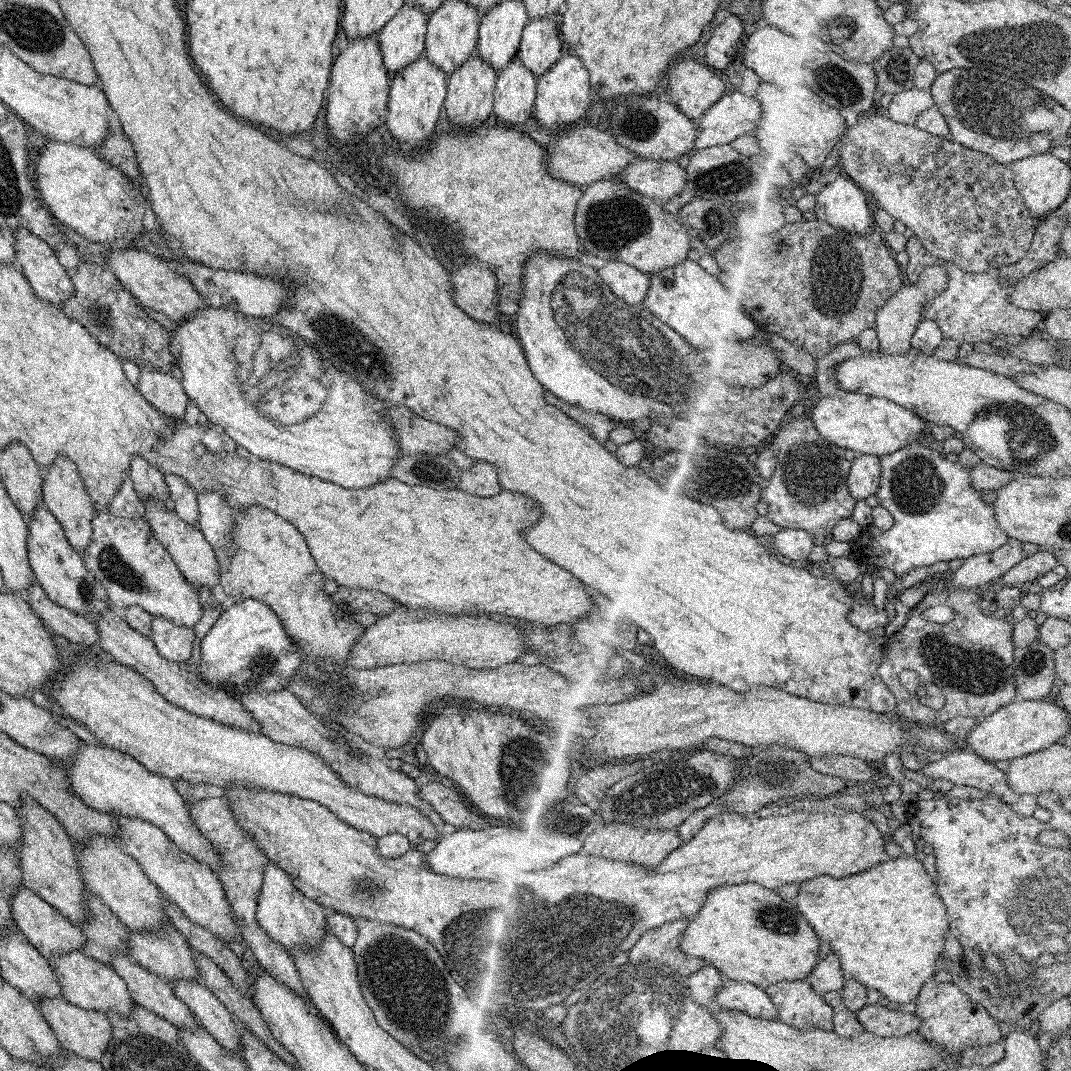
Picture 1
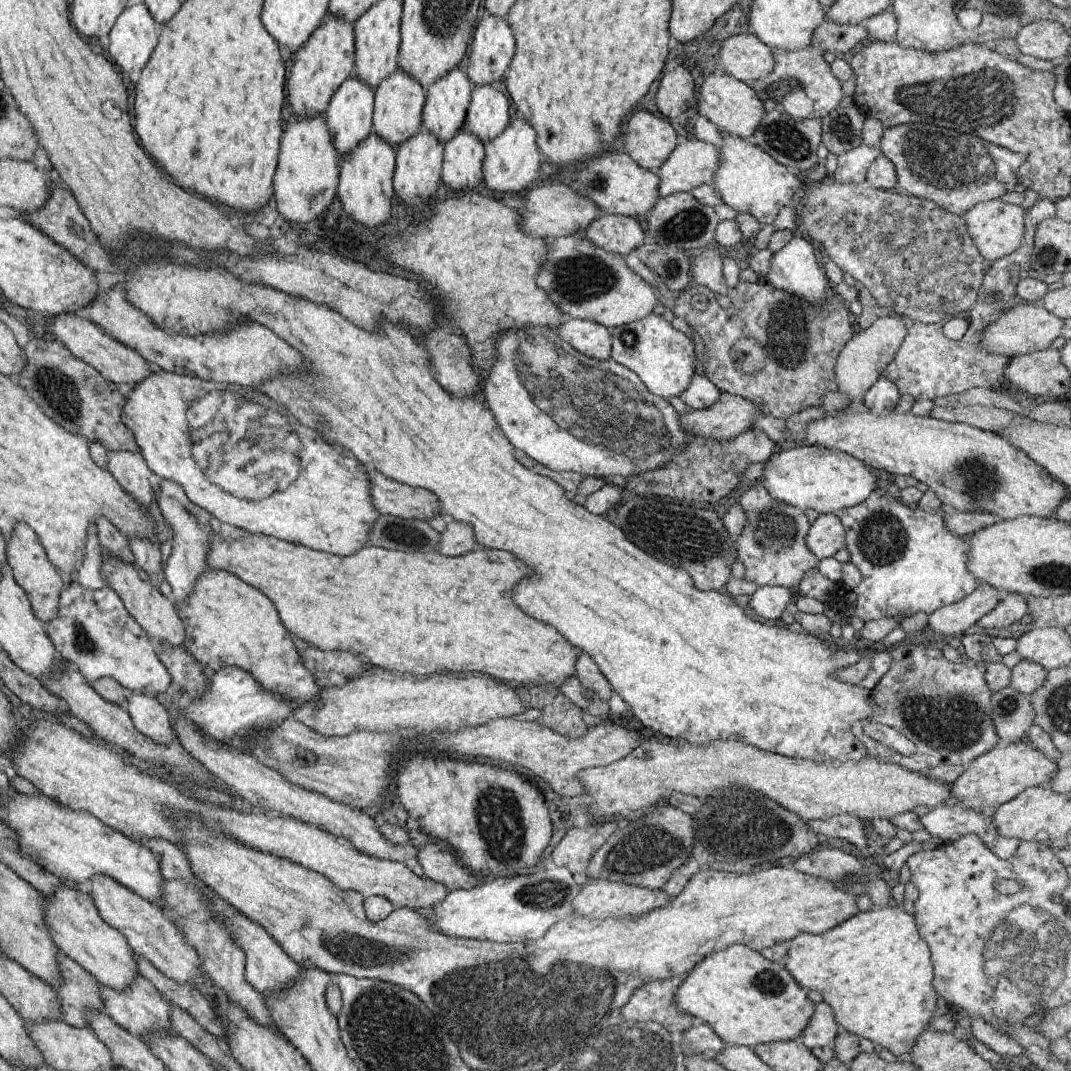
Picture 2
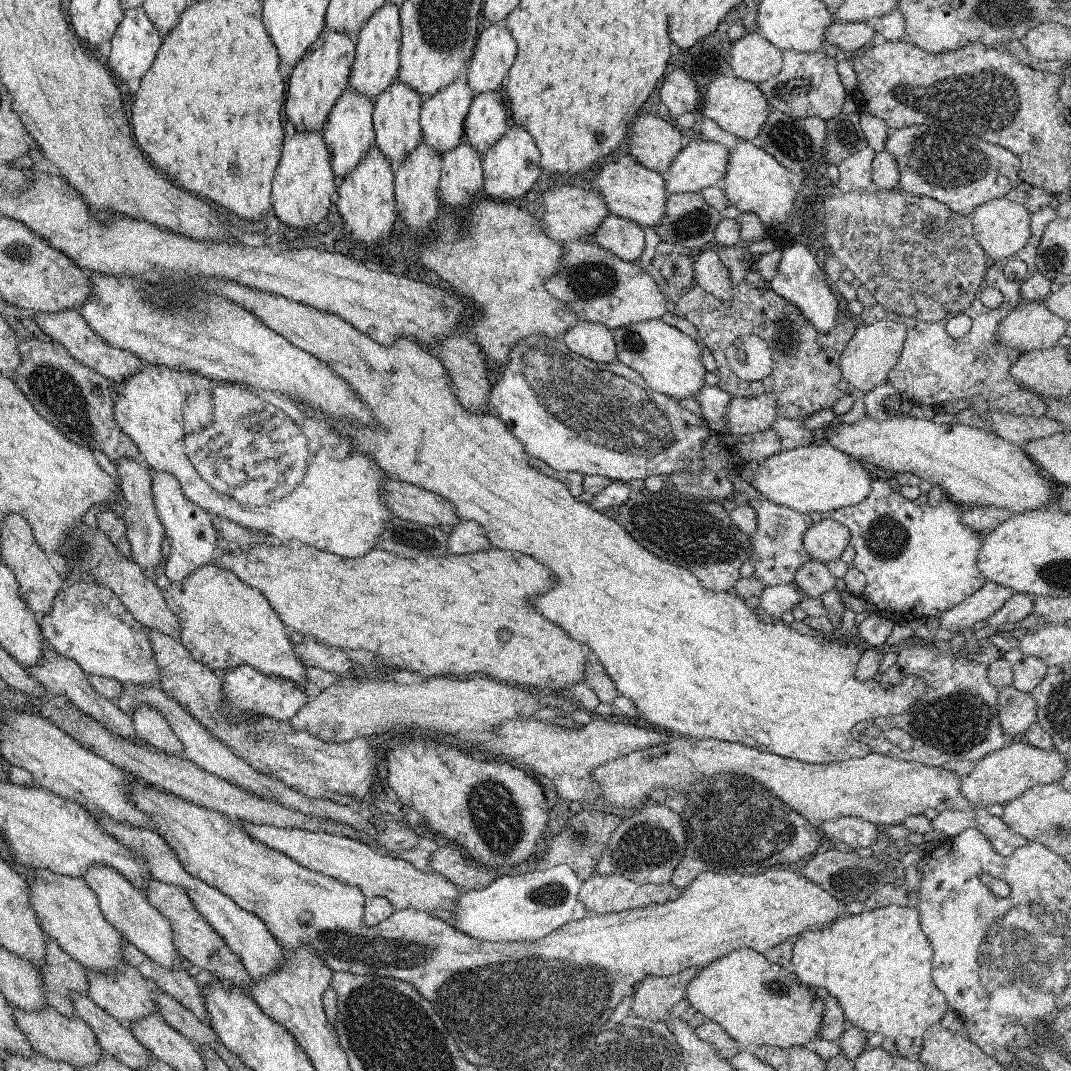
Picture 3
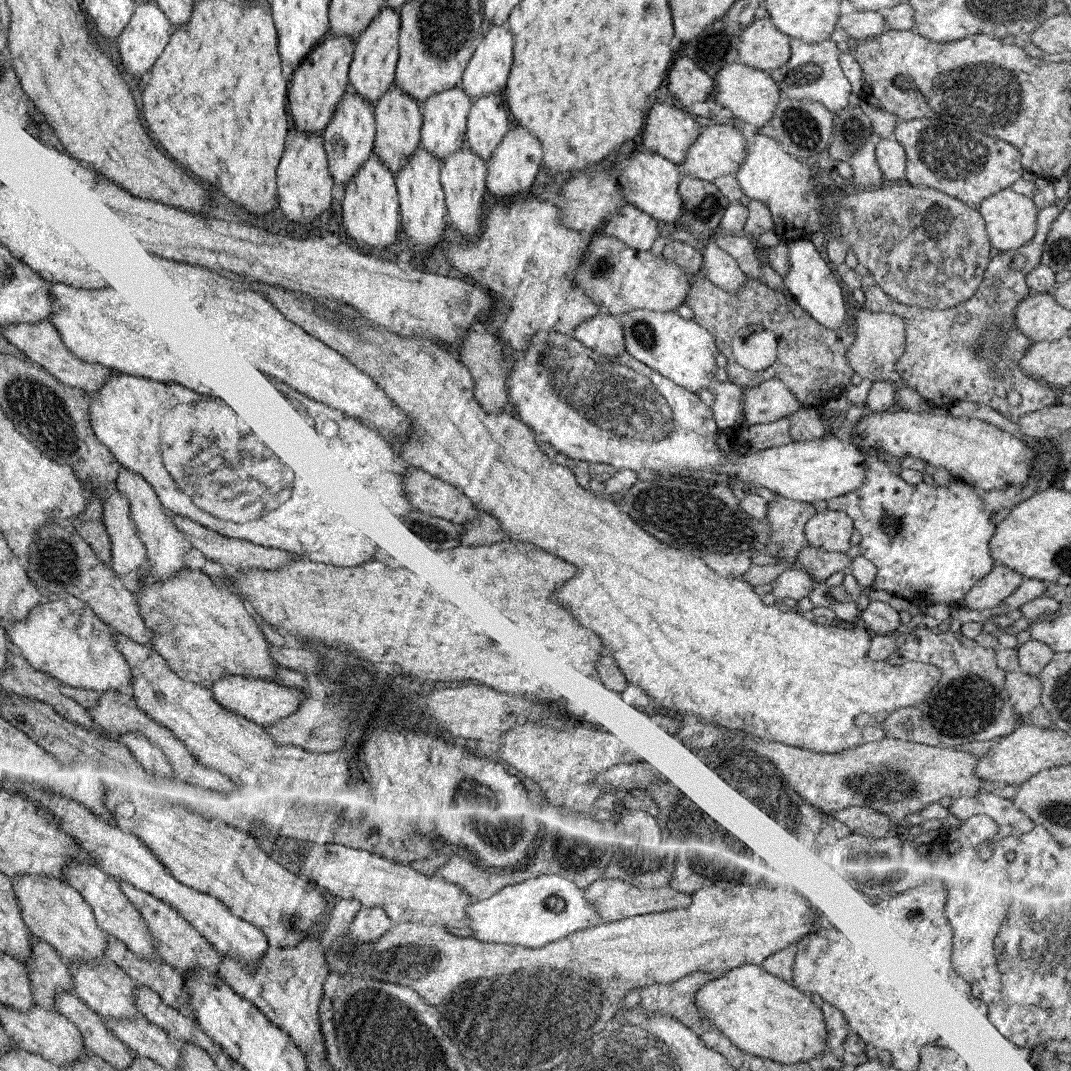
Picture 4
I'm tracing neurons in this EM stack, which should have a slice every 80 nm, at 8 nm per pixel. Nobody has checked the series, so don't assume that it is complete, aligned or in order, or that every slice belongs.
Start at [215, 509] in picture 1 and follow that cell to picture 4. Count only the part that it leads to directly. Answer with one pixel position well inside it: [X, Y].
[165, 547]

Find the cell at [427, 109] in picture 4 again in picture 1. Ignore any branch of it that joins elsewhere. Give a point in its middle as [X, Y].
[499, 32]

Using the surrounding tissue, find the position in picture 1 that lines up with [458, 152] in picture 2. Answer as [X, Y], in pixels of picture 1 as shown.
[508, 94]

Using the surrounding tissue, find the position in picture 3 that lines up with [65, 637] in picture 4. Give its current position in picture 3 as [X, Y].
[86, 621]

